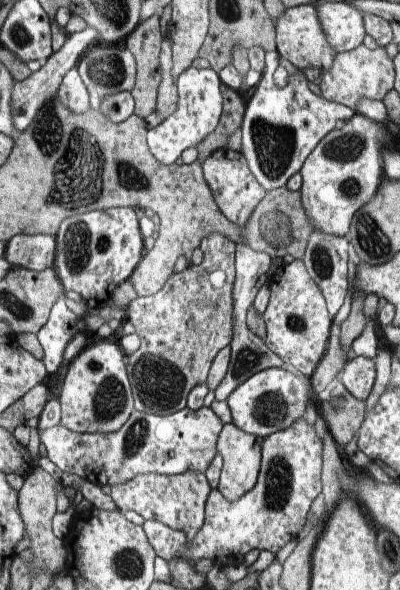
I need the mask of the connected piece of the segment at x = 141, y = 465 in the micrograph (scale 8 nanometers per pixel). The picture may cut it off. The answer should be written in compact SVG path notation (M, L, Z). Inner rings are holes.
M203 406L194 411L185 407L170 415L132 412L131 418L117 432L79 433L59 424L39 431L39 440L45 446L46 459L63 472L71 472L80 478L90 480L93 484L112 487L127 484L140 474L178 475L189 470L205 473L208 465L212 464L213 456L217 454L217 438L220 438L221 428L224 428L221 420L215 416L213 410L209 410L209 407Z

